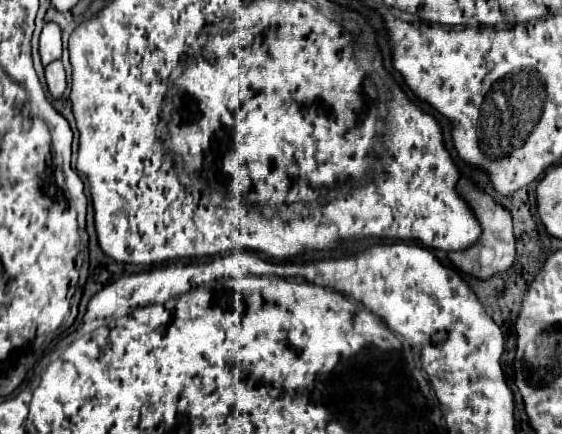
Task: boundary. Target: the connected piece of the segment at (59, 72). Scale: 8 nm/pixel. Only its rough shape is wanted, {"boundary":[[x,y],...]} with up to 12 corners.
{"boundary":[[61,60],[45,66],[47,88],[59,98],[67,86]]}

